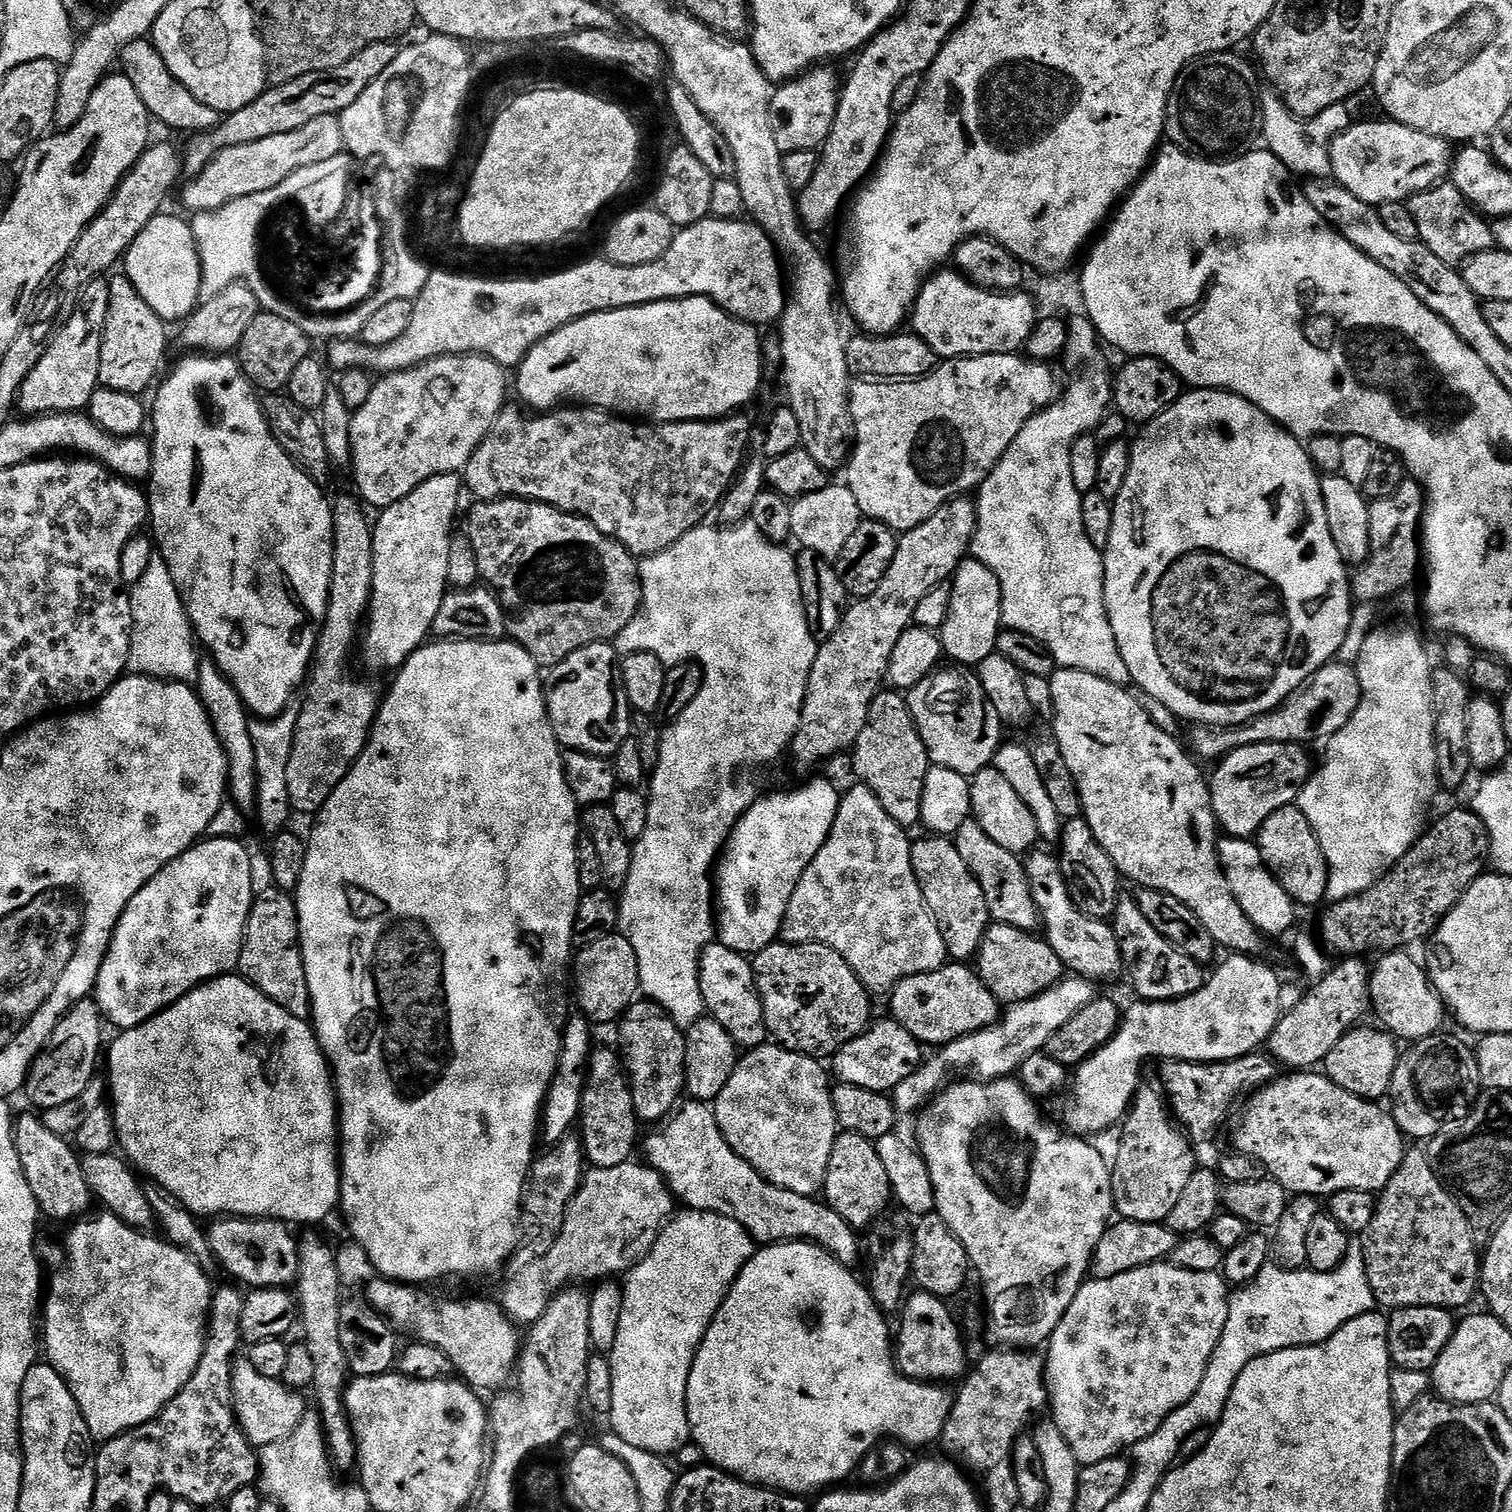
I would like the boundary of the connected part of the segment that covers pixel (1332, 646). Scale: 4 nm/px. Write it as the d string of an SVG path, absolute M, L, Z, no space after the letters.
M1197 388L1188 390L1181 395L1179 400L1169 406L1158 418L1148 421L1139 429L1140 437L1131 441L1132 457L1130 458L1130 471L1126 474L1126 483L1122 490L1116 495L1112 505L1114 510L1114 530L1110 530L1110 542L1108 547L1103 549L1104 558L1104 605L1108 611L1108 621L1114 630L1114 638L1118 642L1118 650L1122 654L1122 662L1126 662L1126 670L1130 670L1132 684L1150 698L1158 698L1166 710L1170 710L1181 721L1193 720L1191 723L1196 726L1207 726L1209 728L1238 728L1241 724L1248 724L1251 720L1257 720L1260 716L1273 712L1280 705L1285 704L1291 696L1295 696L1305 684L1311 680L1312 675L1320 668L1333 663L1352 628L1352 582L1350 579L1350 568L1338 554L1338 547L1334 544L1334 537L1330 534L1329 523L1326 520L1326 505L1323 501L1321 473L1317 465L1308 457L1308 452L1303 443L1291 436L1280 424L1276 424L1258 406L1251 404L1246 398L1236 396L1233 392L1221 392L1219 388Z

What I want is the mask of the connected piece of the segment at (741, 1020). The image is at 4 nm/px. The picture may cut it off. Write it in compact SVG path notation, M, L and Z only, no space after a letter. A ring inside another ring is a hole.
M719 942L709 944L700 955L700 989L705 1009L726 1028L738 1049L751 1050L769 1039L770 1033L764 1021L764 1007L760 1001L760 992L756 989L756 975L752 973L752 960L745 953L730 950Z

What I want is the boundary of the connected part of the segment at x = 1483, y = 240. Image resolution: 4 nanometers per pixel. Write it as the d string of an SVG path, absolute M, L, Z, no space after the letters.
M1451 182L1435 184L1430 190L1420 192L1407 201L1408 209L1416 216L1421 244L1426 245L1442 262L1460 266L1483 252L1489 252L1496 243L1492 224L1476 210L1458 186Z

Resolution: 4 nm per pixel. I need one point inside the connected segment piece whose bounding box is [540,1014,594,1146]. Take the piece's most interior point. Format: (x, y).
(561, 1114)

